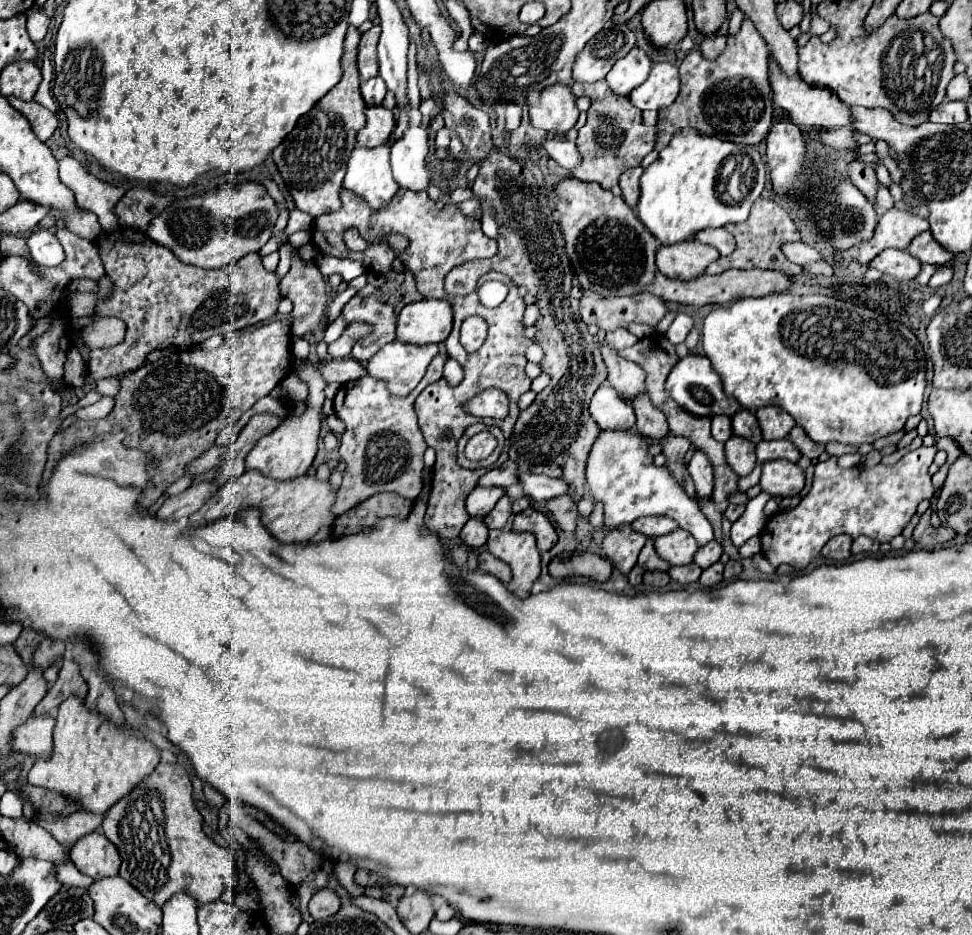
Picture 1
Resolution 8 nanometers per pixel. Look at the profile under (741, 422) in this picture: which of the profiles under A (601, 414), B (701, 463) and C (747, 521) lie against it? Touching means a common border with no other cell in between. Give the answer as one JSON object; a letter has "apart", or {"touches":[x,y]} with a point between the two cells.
{"A":"apart","B":"apart","C":"apart"}

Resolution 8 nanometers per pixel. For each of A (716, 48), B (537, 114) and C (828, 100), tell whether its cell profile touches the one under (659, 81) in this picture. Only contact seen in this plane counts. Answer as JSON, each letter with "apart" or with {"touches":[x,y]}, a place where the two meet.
{"A":"apart","B":"apart","C":"apart"}

